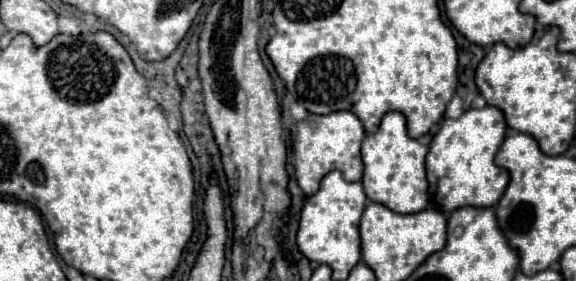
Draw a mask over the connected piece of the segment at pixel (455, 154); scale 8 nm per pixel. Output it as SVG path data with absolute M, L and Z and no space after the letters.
M490 105L482 109L468 109L458 119L442 121L440 131L430 143L426 171L430 181L430 195L444 213L452 213L464 205L494 207L500 201L508 185L508 171L500 169L494 163L494 157L504 141L506 129L508 125L504 113Z

